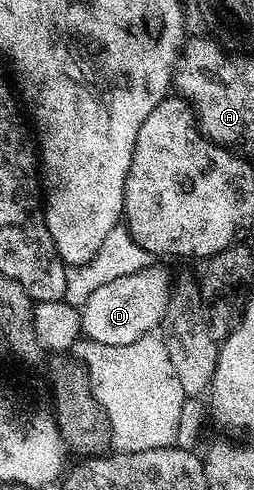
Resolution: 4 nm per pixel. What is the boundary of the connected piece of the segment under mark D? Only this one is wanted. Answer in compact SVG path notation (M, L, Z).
M152 264L137 274L119 277L91 292L80 307L81 332L90 343L98 346L135 344L143 335L156 331L171 310L169 274L158 264Z

